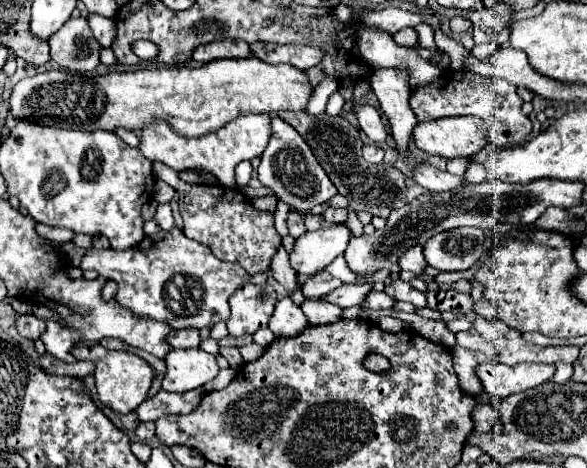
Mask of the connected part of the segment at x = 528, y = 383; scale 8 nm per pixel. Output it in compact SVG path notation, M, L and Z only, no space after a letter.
M488 360L476 368L476 376L482 382L483 391L493 399L504 399L540 386L554 376L552 364L518 364L506 366L502 362Z

